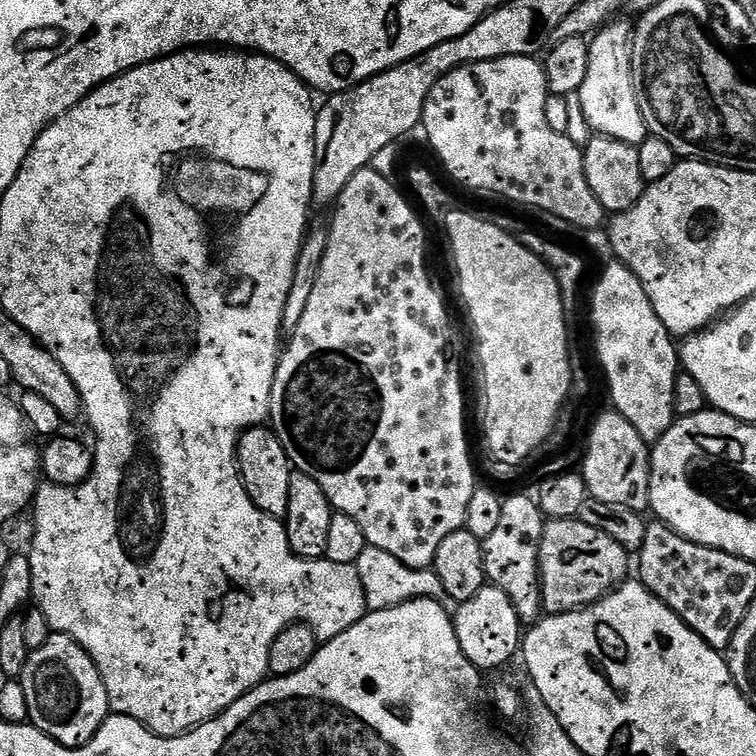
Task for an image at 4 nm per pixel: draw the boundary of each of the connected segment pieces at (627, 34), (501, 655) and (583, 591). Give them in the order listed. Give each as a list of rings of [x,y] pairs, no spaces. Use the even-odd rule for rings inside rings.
[[[624,20],[614,23],[605,23],[604,27],[591,37],[588,45],[590,70],[586,70],[586,82],[582,82],[579,91],[582,113],[593,133],[638,146],[650,133],[636,97],[630,47],[634,28],[631,23],[627,24]]]
[[[486,586],[474,594],[460,606],[458,614],[454,617],[456,633],[458,634],[458,646],[462,646],[462,654],[481,673],[489,674],[495,668],[508,664],[512,659],[517,659],[522,648],[522,625],[514,606],[502,590]]]
[[[578,518],[549,519],[540,535],[540,589],[542,609],[547,615],[557,616],[597,604],[629,575],[630,553],[610,534],[586,526]],[[624,576],[624,577],[623,577]]]

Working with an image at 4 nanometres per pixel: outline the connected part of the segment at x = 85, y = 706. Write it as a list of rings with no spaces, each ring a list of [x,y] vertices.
[[[49,635],[41,648],[31,649],[24,673],[18,679],[22,690],[26,690],[26,706],[31,724],[42,730],[42,734],[54,738],[67,748],[80,748],[91,742],[110,715],[106,686],[98,674],[98,666],[94,666],[90,654],[86,654],[86,650],[82,650],[82,646],[78,646],[78,642],[74,642],[69,636]]]

